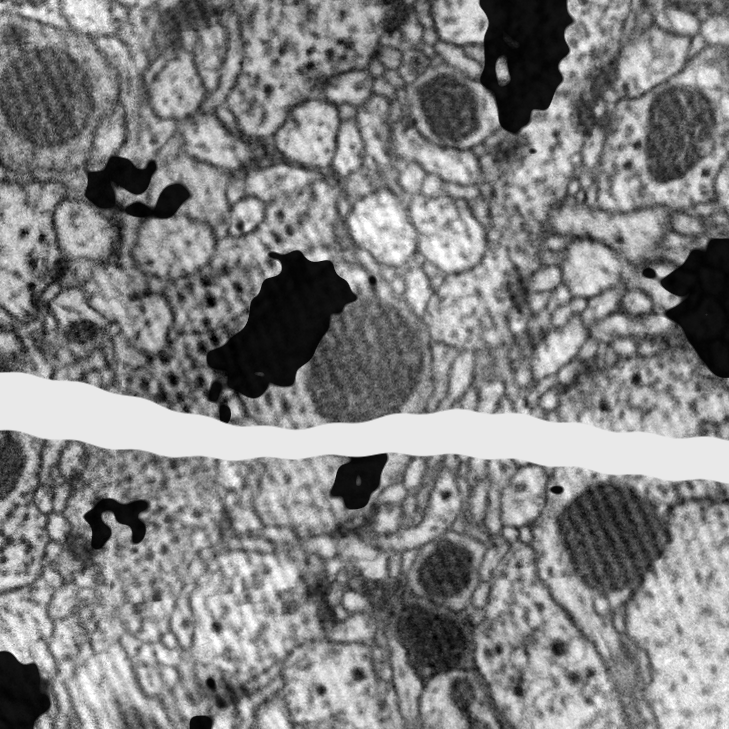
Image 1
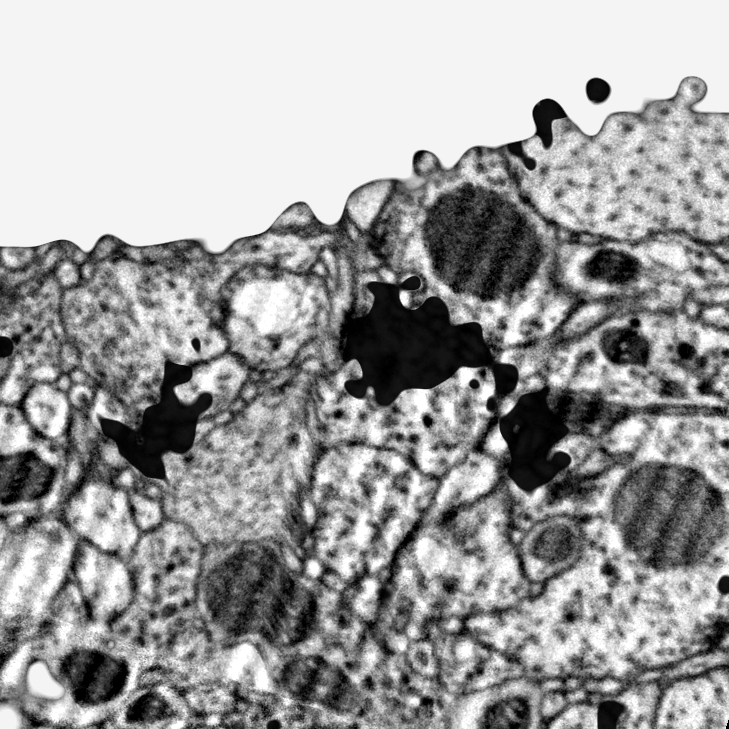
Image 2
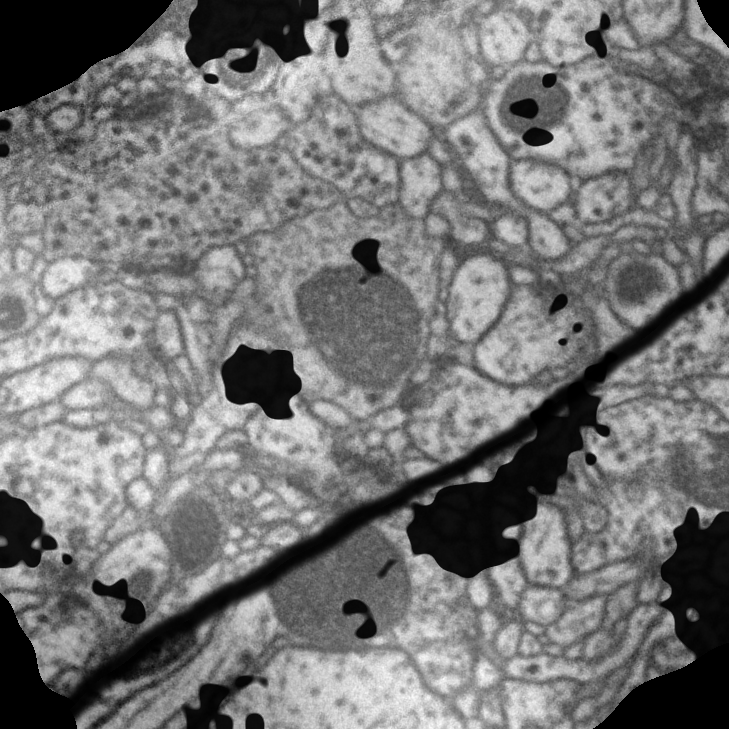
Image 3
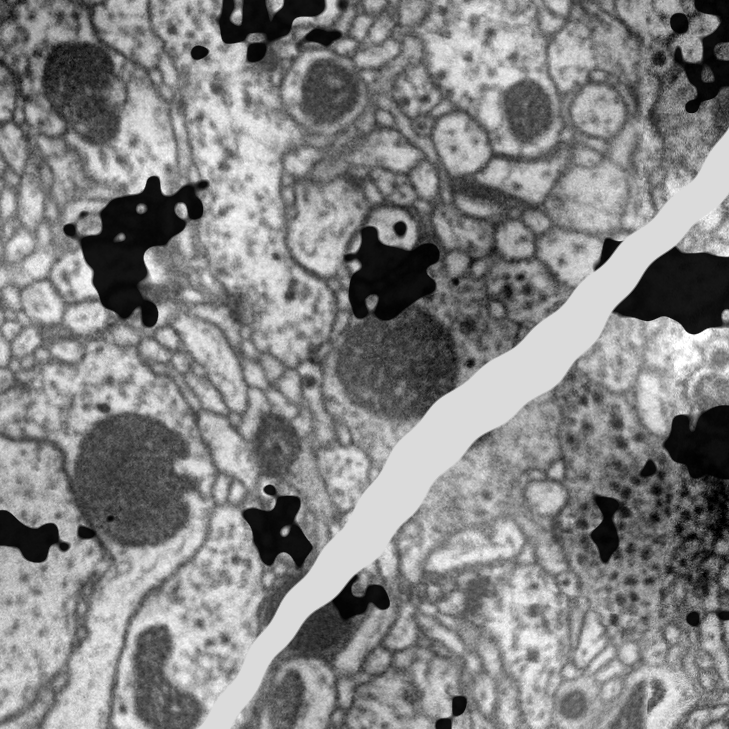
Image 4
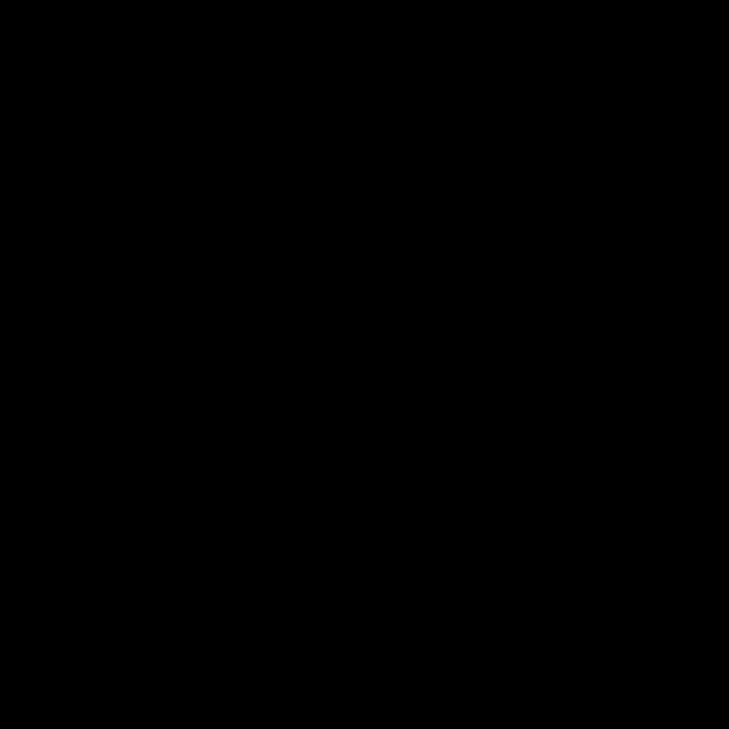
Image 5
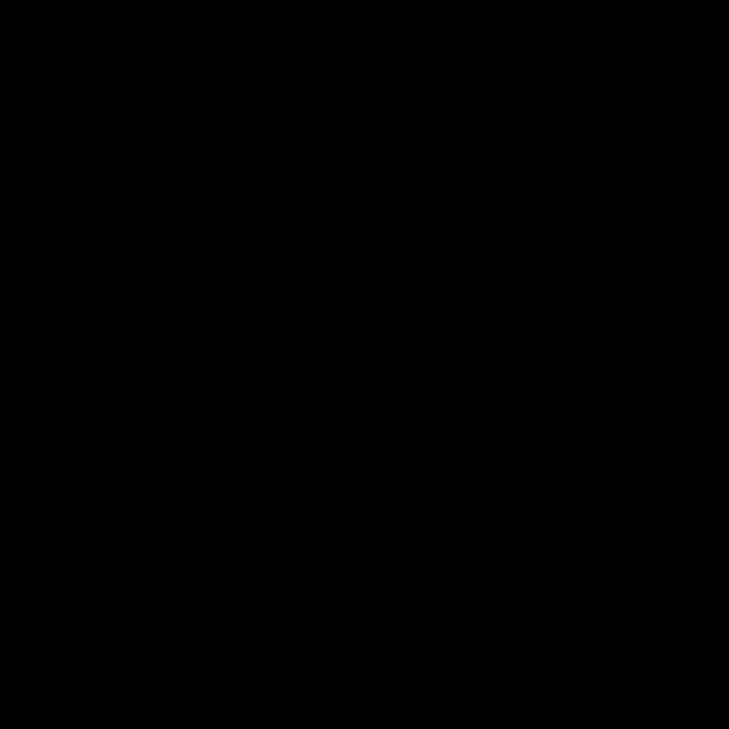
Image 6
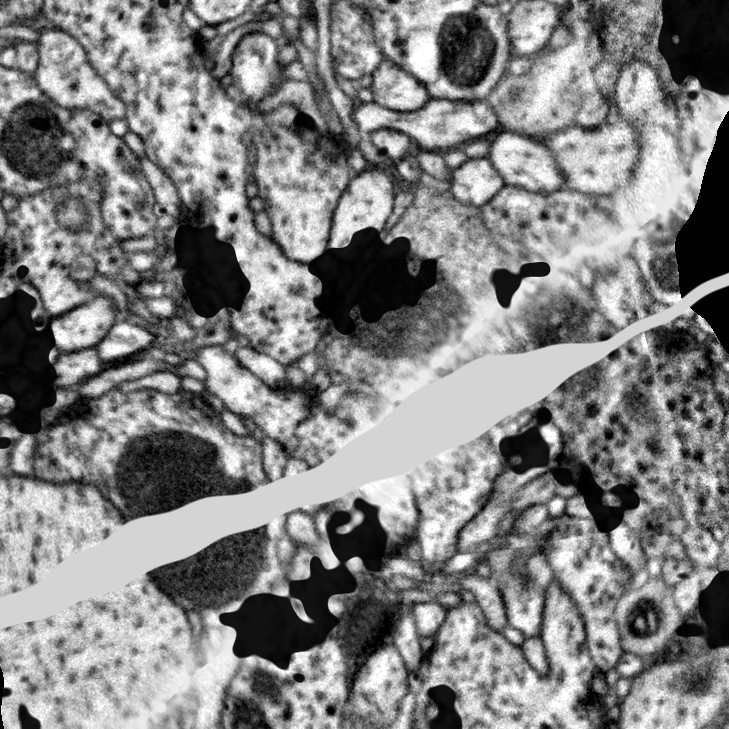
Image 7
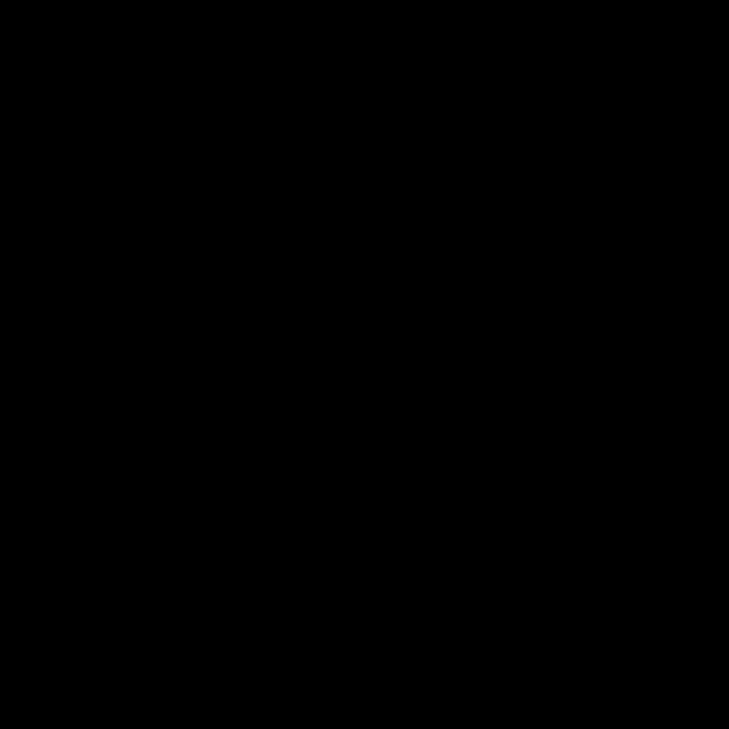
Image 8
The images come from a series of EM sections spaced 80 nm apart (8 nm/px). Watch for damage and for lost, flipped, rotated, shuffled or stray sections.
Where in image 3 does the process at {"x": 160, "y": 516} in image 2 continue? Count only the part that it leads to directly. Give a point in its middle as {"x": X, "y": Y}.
{"x": 421, "y": 181}

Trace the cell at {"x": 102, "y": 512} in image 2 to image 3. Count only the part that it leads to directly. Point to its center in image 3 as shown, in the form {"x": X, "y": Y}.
{"x": 388, "y": 125}

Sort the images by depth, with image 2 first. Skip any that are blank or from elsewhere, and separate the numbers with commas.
2, 7, 3, 4, 1

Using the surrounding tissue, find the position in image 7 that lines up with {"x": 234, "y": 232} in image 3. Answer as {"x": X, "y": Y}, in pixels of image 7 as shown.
{"x": 558, "y": 403}

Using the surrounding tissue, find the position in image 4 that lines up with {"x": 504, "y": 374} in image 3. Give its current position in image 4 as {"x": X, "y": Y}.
{"x": 304, "y": 253}

